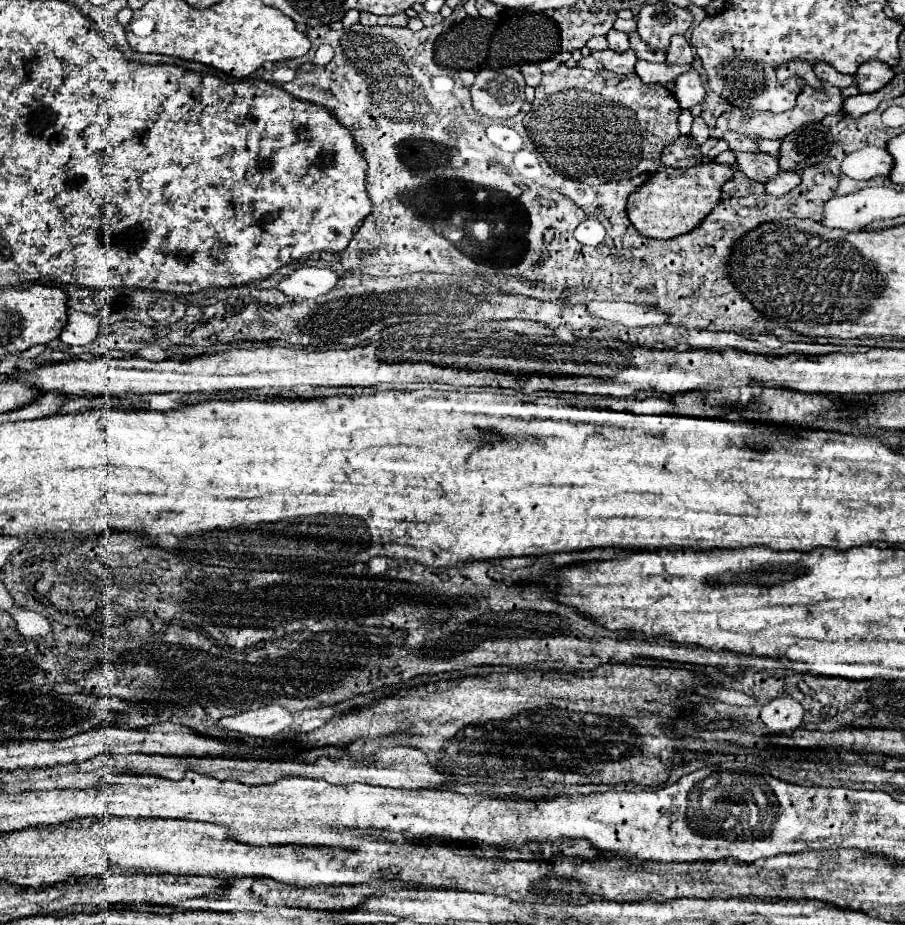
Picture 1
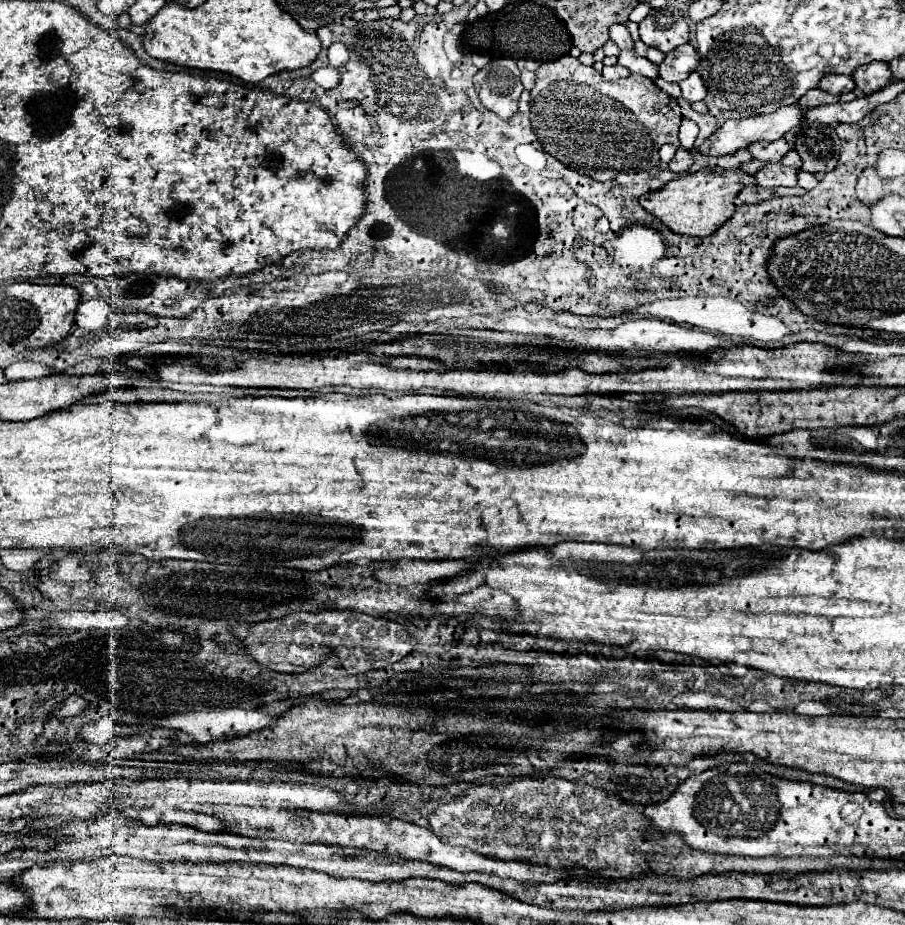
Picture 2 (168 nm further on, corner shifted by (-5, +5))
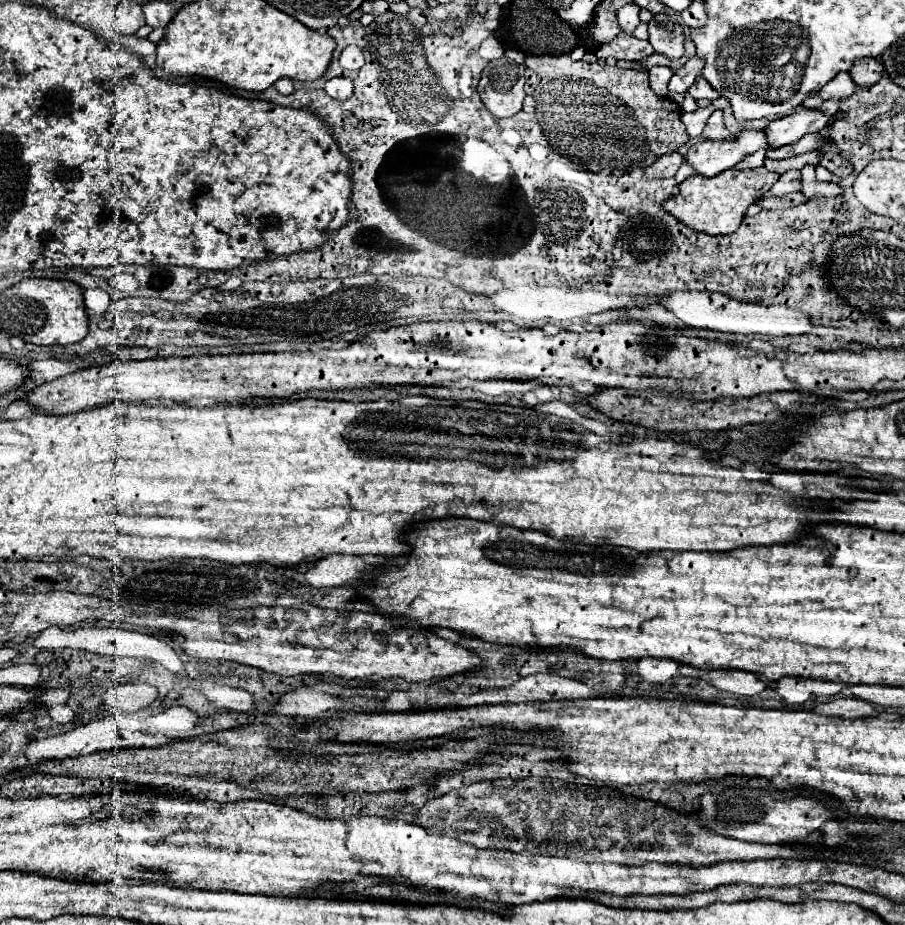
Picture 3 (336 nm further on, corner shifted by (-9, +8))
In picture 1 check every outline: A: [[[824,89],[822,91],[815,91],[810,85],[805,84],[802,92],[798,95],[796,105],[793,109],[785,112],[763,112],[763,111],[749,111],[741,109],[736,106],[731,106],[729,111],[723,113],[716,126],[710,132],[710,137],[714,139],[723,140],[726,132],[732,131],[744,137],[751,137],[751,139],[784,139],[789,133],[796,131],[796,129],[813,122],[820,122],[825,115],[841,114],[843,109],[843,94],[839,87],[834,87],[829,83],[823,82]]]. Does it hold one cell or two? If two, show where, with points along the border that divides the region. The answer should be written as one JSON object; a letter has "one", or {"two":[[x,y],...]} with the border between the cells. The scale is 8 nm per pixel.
{"A":"one"}

